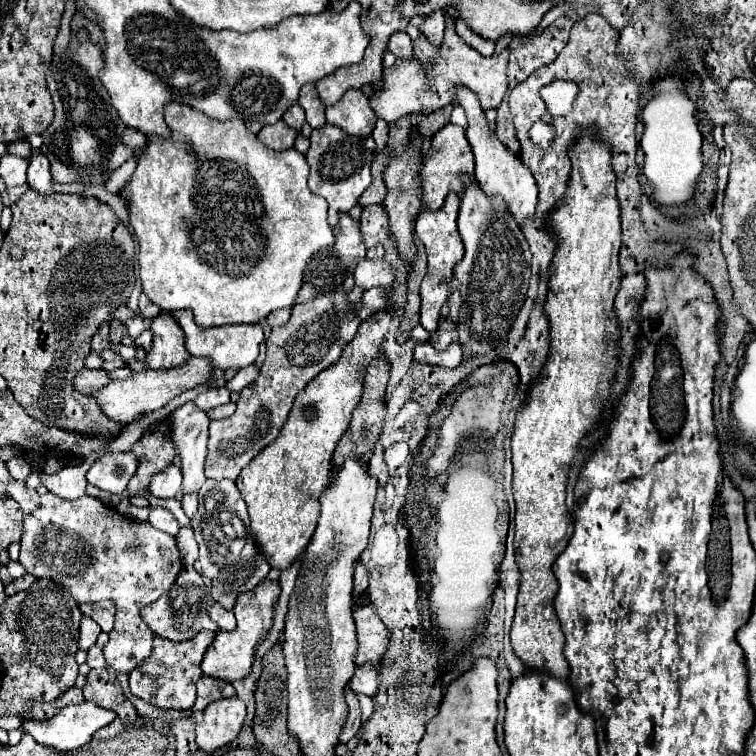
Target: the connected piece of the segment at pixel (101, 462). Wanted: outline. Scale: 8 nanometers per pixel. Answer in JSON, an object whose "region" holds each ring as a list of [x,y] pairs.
{"region":[[[108,453],[102,455],[86,473],[90,485],[108,493],[124,493],[130,477],[138,469],[138,459],[132,453]]]}

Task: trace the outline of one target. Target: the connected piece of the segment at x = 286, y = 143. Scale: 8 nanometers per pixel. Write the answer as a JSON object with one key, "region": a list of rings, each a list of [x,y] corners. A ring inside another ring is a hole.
{"region":[[[282,119],[274,125],[266,125],[262,127],[262,131],[258,133],[258,139],[268,145],[274,151],[282,151],[282,149],[292,149],[294,141],[298,137],[296,129],[290,129]]]}

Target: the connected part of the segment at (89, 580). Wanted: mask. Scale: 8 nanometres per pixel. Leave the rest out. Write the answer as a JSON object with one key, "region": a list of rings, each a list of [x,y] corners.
{"region":[[[10,479],[6,483],[6,493],[8,497],[16,499],[20,509],[24,511],[20,563],[26,569],[26,573],[34,575],[36,579],[50,579],[54,583],[64,585],[78,605],[112,599],[116,603],[116,623],[110,633],[110,641],[104,645],[106,663],[112,671],[124,671],[124,673],[130,673],[134,667],[144,663],[152,653],[154,633],[142,621],[140,609],[160,599],[164,591],[170,591],[176,577],[182,571],[182,559],[174,537],[154,529],[148,521],[144,523],[132,521],[90,495],[84,495],[76,501],[60,499],[54,493],[38,495],[34,489],[28,489],[24,481],[16,481],[16,479]]]}

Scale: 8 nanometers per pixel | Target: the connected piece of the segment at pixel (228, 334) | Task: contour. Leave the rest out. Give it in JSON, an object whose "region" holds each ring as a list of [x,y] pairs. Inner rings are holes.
{"region":[[[174,311],[172,315],[186,335],[186,351],[190,355],[208,357],[214,363],[214,367],[220,367],[220,369],[242,369],[256,361],[258,347],[264,339],[262,327],[258,323],[256,325],[226,325],[226,327],[216,327],[214,331],[202,331],[194,323],[194,317],[190,315],[190,311]]]}

